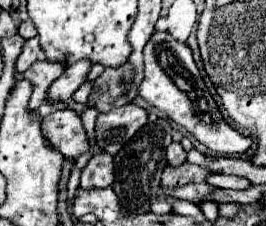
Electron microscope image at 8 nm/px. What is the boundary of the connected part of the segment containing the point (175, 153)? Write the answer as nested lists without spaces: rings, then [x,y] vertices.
[[[173,141],[169,147],[167,147],[167,161],[171,165],[181,165],[185,161],[185,149],[181,147],[181,143]]]

